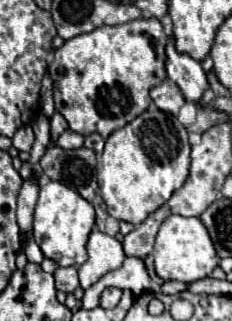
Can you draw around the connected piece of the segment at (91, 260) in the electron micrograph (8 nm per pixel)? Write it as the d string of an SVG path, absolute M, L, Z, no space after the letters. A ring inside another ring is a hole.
M94 229L90 233L86 249L88 249L88 261L78 267L78 277L80 277L82 289L92 287L106 273L118 269L122 265L122 261L126 259L126 255L122 251L122 243L98 229Z

